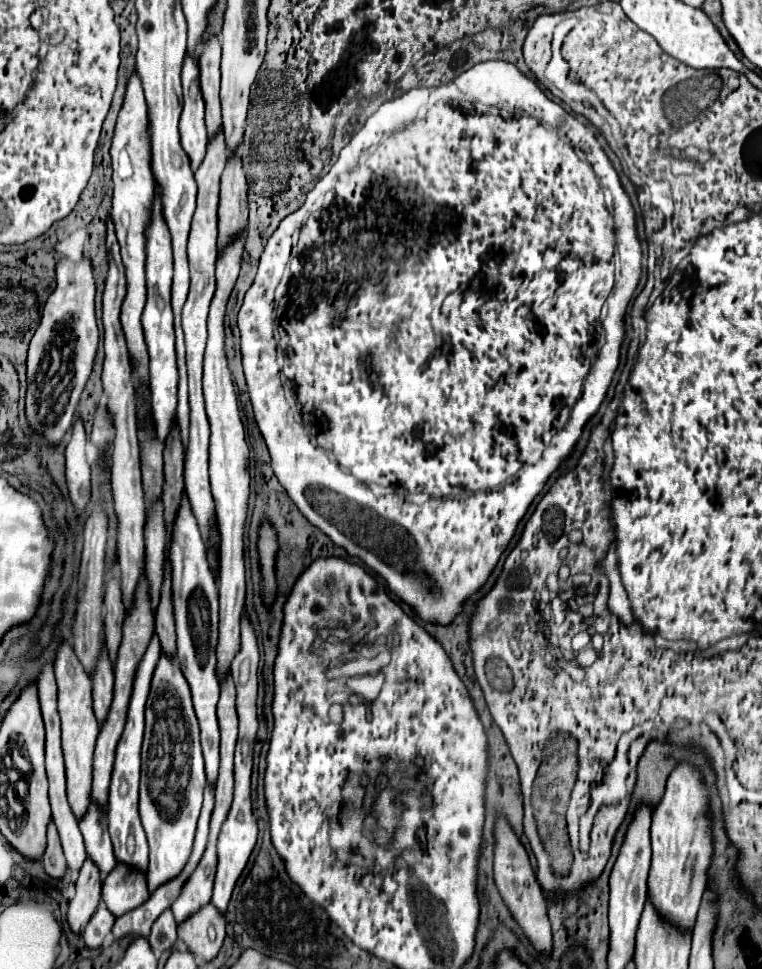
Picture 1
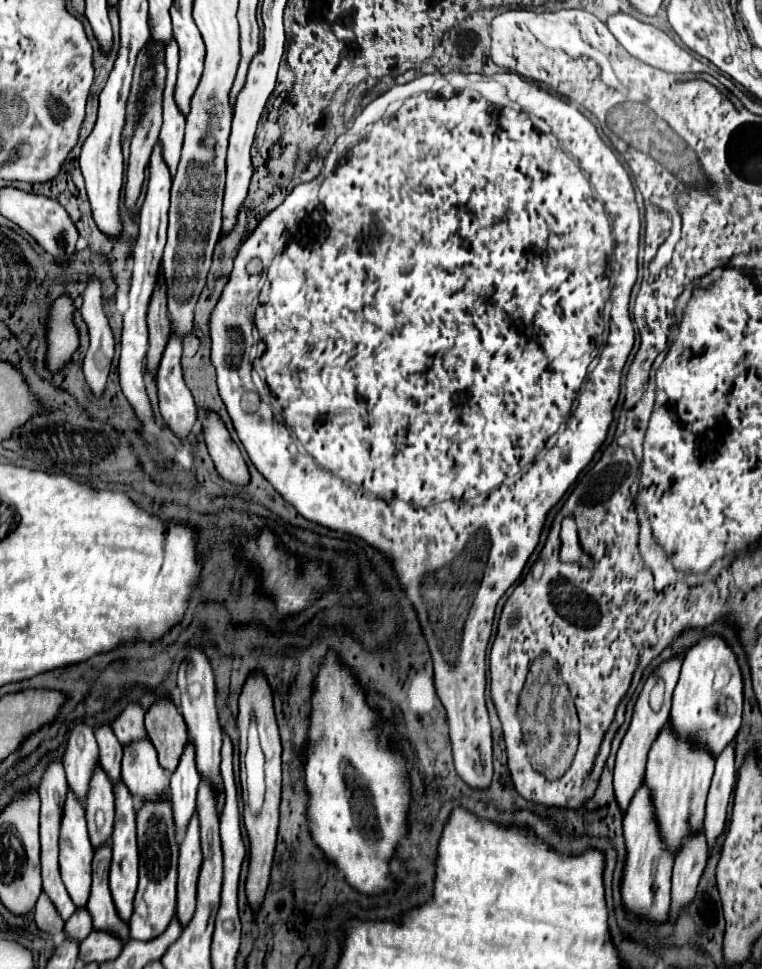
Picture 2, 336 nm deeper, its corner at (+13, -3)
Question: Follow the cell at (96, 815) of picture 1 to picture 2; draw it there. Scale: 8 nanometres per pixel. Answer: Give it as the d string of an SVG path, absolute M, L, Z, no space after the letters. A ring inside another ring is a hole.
M75 911L73 917L65 923L63 935L65 939L73 939L77 943L81 943L87 935L91 933L91 923L89 923L89 911Z

